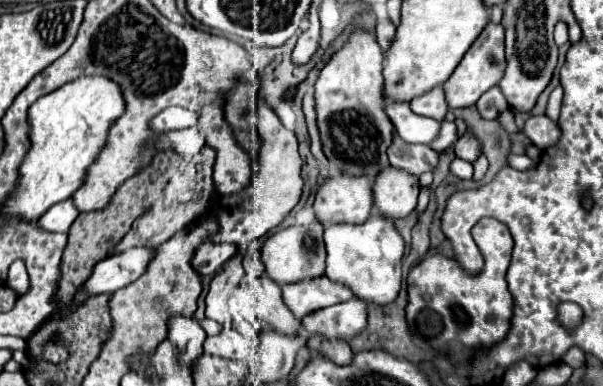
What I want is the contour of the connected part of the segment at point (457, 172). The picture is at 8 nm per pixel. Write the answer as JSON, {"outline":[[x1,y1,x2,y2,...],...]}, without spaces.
{"outline":[[453,159,451,163,451,173,459,179,471,179,473,177,473,165,463,161,463,159]]}

